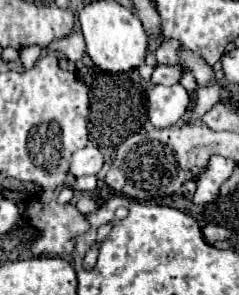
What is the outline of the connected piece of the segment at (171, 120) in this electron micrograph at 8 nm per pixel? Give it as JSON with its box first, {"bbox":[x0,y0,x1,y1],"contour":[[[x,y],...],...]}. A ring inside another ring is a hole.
{"bbox":[148,85,191,129],"contour":[[[156,85],[148,93],[148,117],[158,129],[172,127],[180,121],[191,102],[189,92],[181,85]]]}

